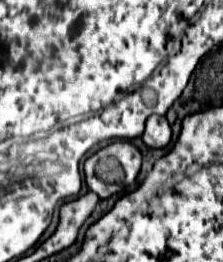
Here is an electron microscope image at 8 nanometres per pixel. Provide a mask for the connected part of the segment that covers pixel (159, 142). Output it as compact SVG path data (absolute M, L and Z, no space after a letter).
M157 114L149 116L145 132L143 132L141 138L149 148L165 148L171 140L171 126L169 126L167 118L157 116Z

